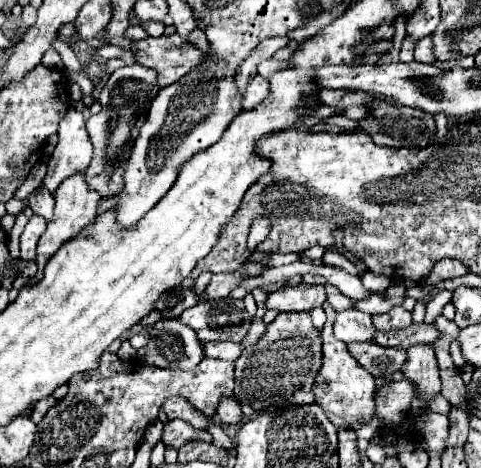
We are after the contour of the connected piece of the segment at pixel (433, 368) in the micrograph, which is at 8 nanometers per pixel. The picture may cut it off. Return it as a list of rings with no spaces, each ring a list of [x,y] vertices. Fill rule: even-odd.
[[[413,345],[407,349],[407,361],[401,365],[401,373],[407,381],[417,385],[417,397],[431,401],[441,393],[439,367],[433,345]]]

